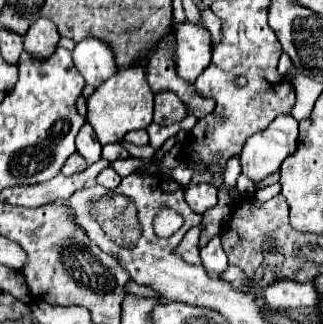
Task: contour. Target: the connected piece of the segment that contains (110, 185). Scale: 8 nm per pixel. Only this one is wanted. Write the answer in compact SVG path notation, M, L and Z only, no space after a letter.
M106 168L106 170L102 170L102 172L98 174L96 180L98 180L100 186L104 186L104 188L108 188L108 190L114 190L114 188L120 184L122 178L120 178L112 168Z

